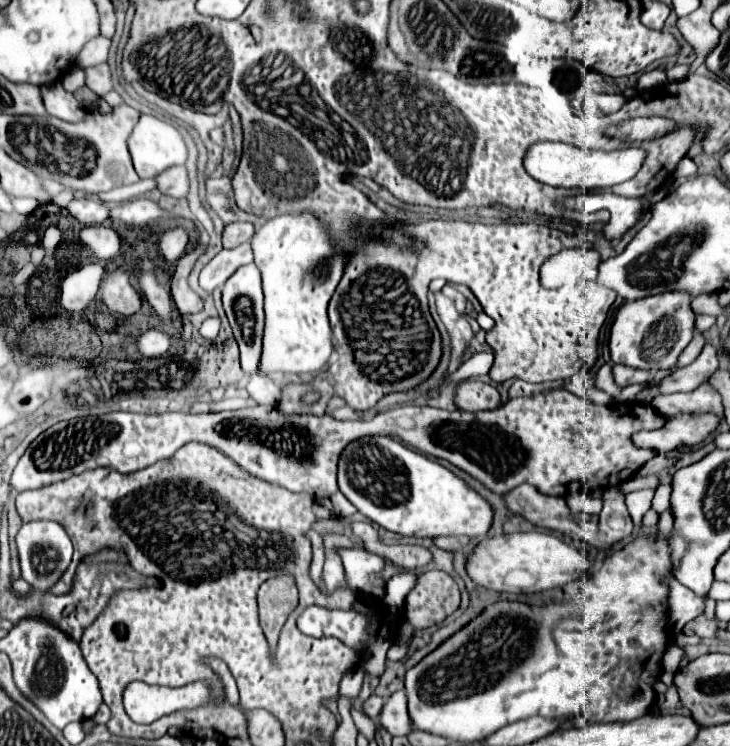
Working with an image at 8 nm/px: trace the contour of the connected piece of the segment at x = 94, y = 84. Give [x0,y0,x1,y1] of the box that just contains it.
[85,64,111,94]

